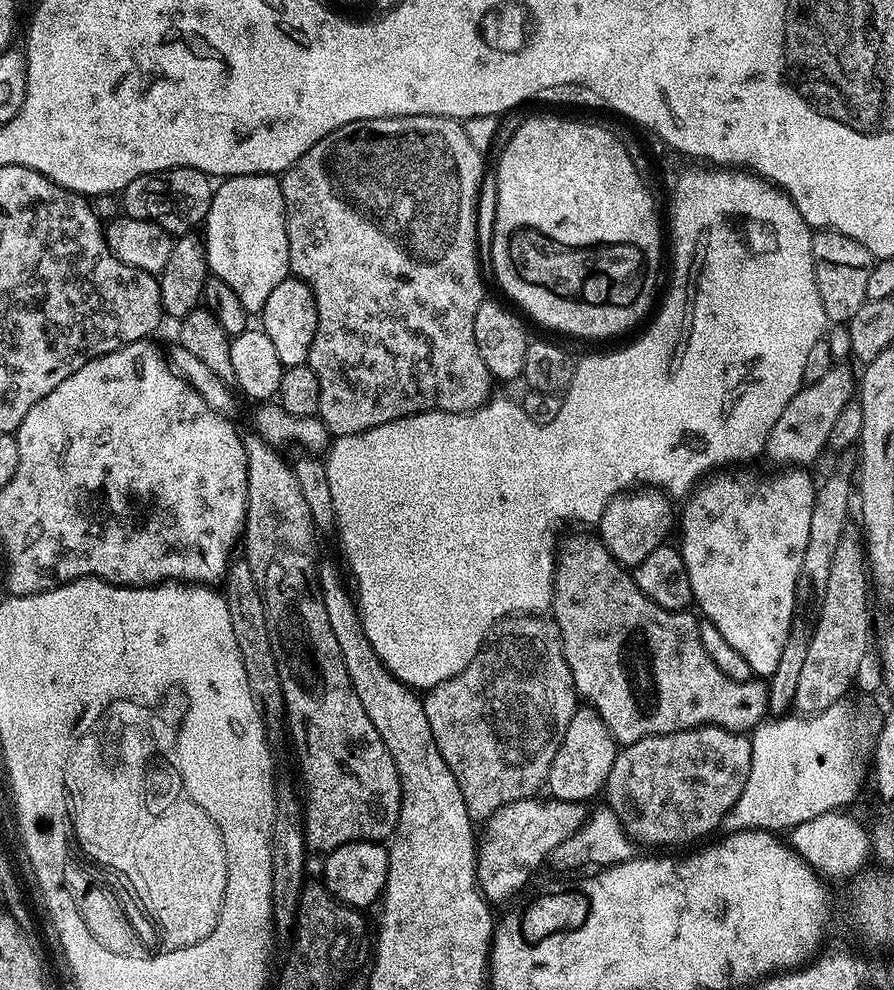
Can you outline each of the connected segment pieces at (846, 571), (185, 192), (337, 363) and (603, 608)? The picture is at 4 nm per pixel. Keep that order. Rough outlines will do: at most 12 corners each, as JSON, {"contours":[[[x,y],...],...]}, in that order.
{"contours":[[[840,536],[836,604],[818,608],[791,703],[812,714],[853,687],[868,652],[869,569]],[[168,168],[122,189],[123,215],[161,226],[203,217],[214,184]],[[343,124],[283,173],[319,419],[471,412],[482,152]],[[592,536],[563,537],[551,615],[613,740],[747,733],[760,678],[706,654]]]}

